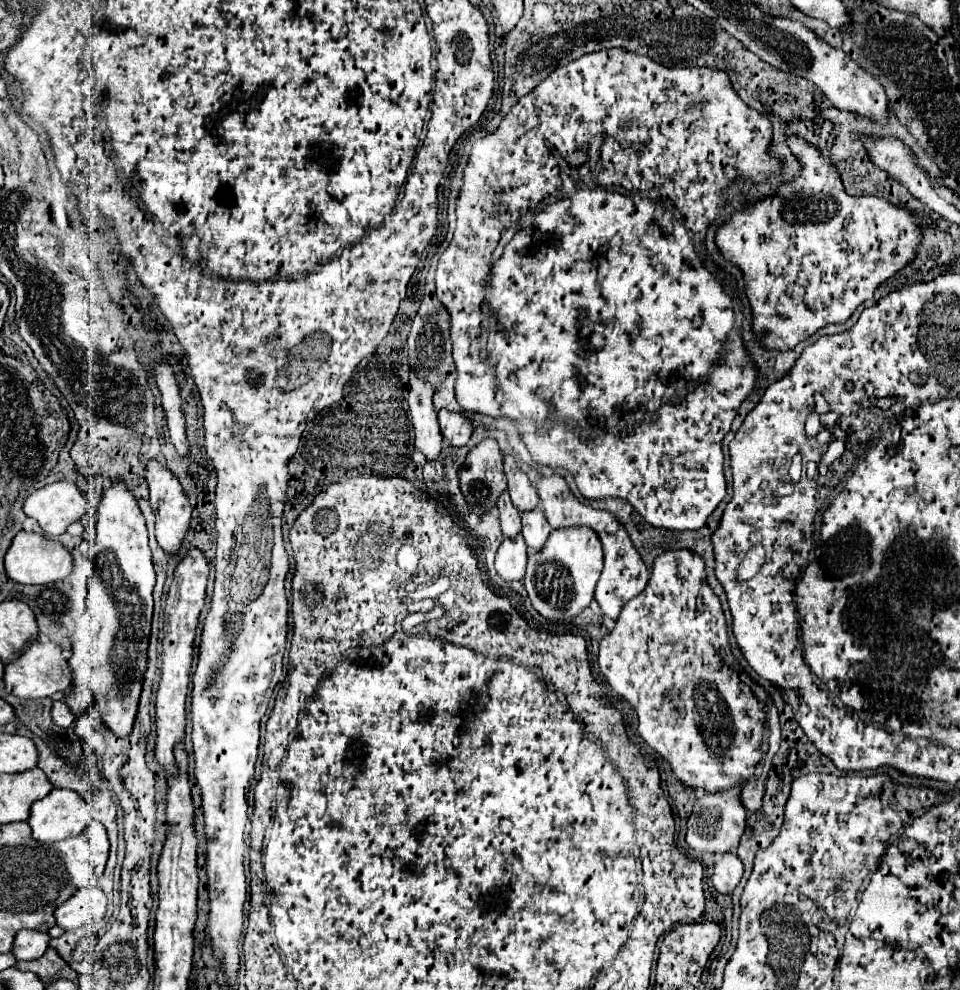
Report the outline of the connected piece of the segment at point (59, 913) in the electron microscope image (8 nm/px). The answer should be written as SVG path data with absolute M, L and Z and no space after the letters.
M80 888L54 912L62 930L76 930L88 922L100 922L106 914L106 896L100 888Z

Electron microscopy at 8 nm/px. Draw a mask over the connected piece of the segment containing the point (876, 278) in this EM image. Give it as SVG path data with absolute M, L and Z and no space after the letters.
M788 136L786 140L788 148L792 150L792 154L798 158L800 166L802 166L802 174L794 180L784 180L778 184L776 192L764 200L758 200L756 204L748 204L746 208L734 212L716 232L716 248L720 250L720 254L724 256L726 262L734 264L736 268L742 270L742 276L744 276L744 292L748 296L748 302L750 302L750 308L752 308L752 332L754 336L760 340L760 344L766 348L766 350L794 350L796 344L804 342L810 334L814 334L818 328L826 326L826 324L836 324L836 322L846 322L854 310L864 302L864 300L872 300L874 296L874 290L886 282L888 278L892 278L898 270L902 270L904 266L908 266L916 254L918 254L918 248L920 248L920 240L922 240L922 226L920 226L920 220L916 218L916 214L912 214L910 210L902 208L902 206L896 206L896 204L890 204L888 200L884 198L876 198L876 196L850 196L844 192L844 184L842 184L842 178L836 170L836 166L822 154L818 154L820 150L812 148L812 144L808 144L806 140L798 138L798 136Z

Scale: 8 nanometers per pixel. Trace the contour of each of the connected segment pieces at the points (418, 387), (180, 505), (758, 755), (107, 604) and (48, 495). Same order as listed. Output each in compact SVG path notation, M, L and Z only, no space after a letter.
M410 370L410 418L416 432L416 450L420 450L426 460L434 460L442 450L442 436L432 404L434 386L422 382L414 370Z
M152 460L146 468L146 480L150 486L150 504L152 504L152 512L156 516L156 540L160 544L160 548L168 554L176 554L186 538L186 532L190 528L190 504L188 498L182 492L180 482L176 480L176 476L164 466L164 462Z
M668 550L668 554L656 558L644 592L622 608L616 628L602 638L598 662L614 692L634 706L640 718L638 732L642 740L672 766L678 780L706 792L728 790L740 782L742 802L746 810L754 814L762 806L770 768L766 762L772 762L780 746L778 712L770 698L756 698L748 676L742 670L732 670L724 664L720 650L728 650L726 618L720 600L706 584L704 560L688 550Z
M122 480L112 482L110 488L104 490L98 502L98 522L96 522L96 544L90 550L90 558L94 560L94 576L88 580L88 598L86 612L76 620L76 632L72 636L72 656L68 660L74 672L74 690L64 698L64 704L74 712L82 714L88 710L92 702L100 704L102 720L116 736L126 736L132 730L138 698L142 688L142 674L146 670L146 650L150 638L150 622L152 622L152 588L154 588L154 568L152 554L148 548L146 520L138 508L138 502L128 492Z
M74 482L48 484L24 502L26 516L36 518L48 536L64 534L68 524L78 522L86 510L88 502Z

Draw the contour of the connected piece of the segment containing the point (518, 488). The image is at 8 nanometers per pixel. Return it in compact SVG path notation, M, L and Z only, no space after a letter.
M504 454L504 472L506 472L506 478L508 478L508 492L510 492L512 504L520 512L536 508L536 504L540 502L538 494L536 494L536 488L528 480L526 472L522 472L518 468L514 456L510 456L510 454Z

